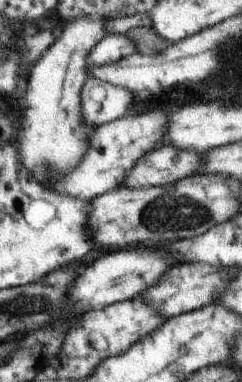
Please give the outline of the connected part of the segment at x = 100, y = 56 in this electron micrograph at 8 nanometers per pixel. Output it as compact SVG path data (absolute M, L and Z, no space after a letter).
M124 33L105 34L88 52L86 58L86 72L90 72L94 66L110 65L135 52L135 46Z

